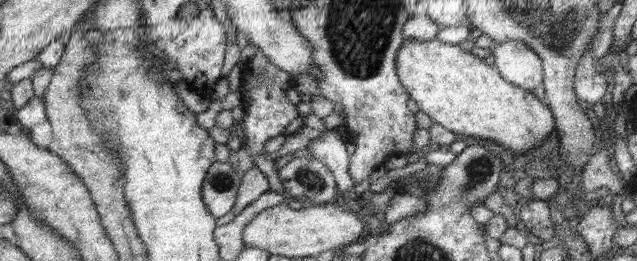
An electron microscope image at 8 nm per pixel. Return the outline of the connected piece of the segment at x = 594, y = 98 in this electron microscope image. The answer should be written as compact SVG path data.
M589 48L585 49L585 54L579 58L577 68L575 68L575 96L580 101L591 105L600 102L607 90L607 81L605 81L606 73L597 73L593 67L593 60Z

